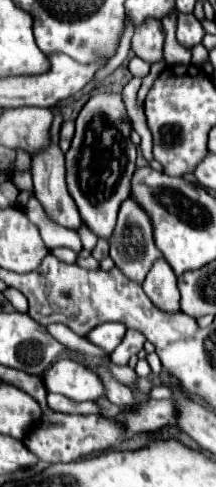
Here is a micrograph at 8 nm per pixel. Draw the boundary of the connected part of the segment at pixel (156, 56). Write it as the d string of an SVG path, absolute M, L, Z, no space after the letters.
M151 17L149 21L143 21L141 25L137 25L131 41L131 51L143 61L153 65L163 61L163 41L165 41L165 33L163 33L161 21Z

